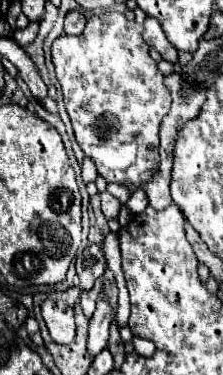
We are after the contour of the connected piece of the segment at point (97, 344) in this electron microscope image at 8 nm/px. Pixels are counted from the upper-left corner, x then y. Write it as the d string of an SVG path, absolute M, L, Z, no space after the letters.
M101 296L97 302L97 308L89 320L89 336L87 336L87 354L95 358L101 350L107 348L107 336L109 336L109 324L113 322L111 306Z

